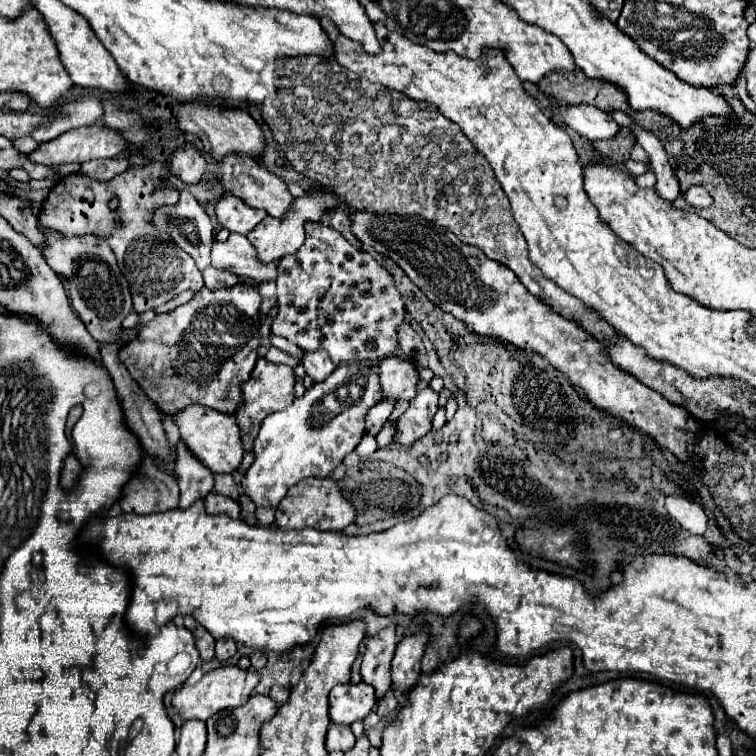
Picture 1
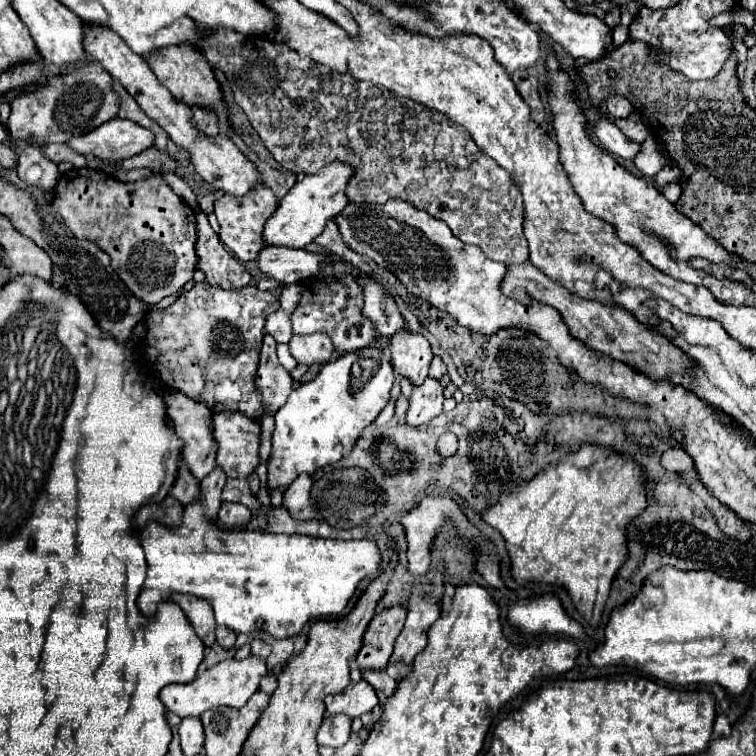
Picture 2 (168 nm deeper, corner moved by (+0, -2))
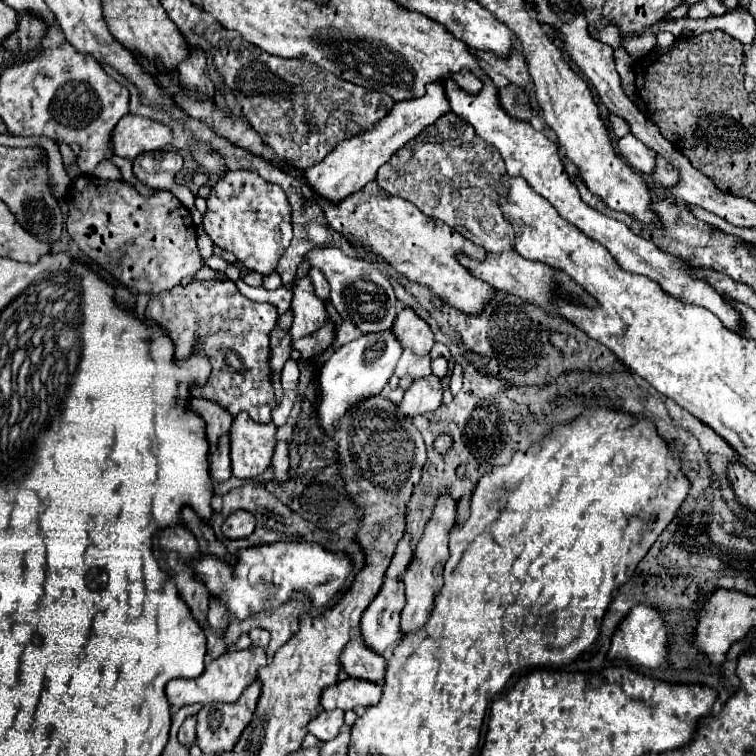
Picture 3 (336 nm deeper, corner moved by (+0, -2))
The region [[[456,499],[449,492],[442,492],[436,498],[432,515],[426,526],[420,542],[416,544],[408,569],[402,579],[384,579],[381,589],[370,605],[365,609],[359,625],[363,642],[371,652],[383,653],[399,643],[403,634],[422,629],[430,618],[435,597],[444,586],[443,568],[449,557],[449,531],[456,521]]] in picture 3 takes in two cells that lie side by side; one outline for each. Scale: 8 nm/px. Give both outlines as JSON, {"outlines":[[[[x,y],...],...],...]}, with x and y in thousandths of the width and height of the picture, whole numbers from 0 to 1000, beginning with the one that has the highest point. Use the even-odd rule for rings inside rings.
{"outlines":[[[[585,651],[577,659],[577,667],[571,673],[571,681],[563,696],[556,717],[550,720],[540,753],[532,761],[536,772],[536,800],[530,808],[530,839],[540,839],[558,832],[569,817],[569,810],[574,803],[575,790],[587,775],[586,751],[594,737],[594,702],[603,689],[603,660],[594,651]]],[[[512,762],[508,766],[504,779],[497,786],[489,800],[483,806],[475,827],[480,849],[491,862],[507,864],[520,857],[530,847],[530,808],[536,800],[536,772],[528,766],[517,766]]]]}

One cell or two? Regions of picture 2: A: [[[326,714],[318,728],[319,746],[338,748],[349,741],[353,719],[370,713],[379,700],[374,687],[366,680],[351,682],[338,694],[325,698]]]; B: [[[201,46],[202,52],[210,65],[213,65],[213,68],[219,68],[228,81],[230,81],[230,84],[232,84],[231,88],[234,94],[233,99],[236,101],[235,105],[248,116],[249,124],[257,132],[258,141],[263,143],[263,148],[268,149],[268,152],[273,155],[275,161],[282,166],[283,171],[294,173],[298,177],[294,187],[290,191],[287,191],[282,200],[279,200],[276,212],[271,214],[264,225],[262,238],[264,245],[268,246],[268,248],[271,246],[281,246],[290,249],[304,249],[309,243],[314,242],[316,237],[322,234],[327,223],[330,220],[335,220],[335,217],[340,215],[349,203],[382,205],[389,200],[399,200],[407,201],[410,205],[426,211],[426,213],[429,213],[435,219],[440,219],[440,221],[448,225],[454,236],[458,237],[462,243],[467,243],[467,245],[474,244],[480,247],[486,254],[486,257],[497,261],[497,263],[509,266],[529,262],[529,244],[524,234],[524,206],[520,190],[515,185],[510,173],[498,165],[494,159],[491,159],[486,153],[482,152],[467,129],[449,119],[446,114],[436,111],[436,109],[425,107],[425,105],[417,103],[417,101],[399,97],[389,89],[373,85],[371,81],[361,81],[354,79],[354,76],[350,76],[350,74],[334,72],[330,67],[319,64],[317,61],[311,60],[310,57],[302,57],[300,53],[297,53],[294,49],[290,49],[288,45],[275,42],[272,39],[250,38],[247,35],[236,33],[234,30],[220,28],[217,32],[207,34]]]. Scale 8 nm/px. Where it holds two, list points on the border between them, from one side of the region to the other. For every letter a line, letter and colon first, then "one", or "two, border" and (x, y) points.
A: two, border (326, 713), (346, 714), (352, 719)
B: two, border (298, 177), (316, 172), (331, 162), (345, 163), (352, 169), (344, 188), (349, 202)

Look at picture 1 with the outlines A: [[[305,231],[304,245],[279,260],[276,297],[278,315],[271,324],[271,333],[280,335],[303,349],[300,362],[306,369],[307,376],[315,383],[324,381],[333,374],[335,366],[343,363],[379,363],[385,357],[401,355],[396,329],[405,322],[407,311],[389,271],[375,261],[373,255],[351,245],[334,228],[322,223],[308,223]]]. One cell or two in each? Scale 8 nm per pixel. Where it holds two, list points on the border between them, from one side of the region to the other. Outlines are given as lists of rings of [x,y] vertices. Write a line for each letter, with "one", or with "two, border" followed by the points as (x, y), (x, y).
A: two, border (303, 350), (322, 348), (334, 366)

